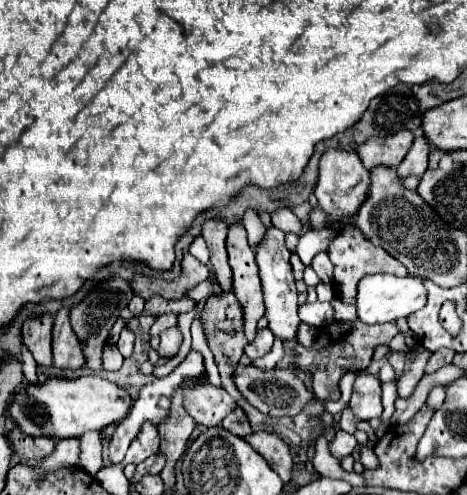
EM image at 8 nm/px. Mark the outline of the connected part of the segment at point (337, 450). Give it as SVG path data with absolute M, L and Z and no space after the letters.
M336 431L334 439L332 439L332 443L330 443L330 453L332 453L334 457L338 457L338 459L344 459L344 457L348 457L348 455L352 453L352 449L354 449L356 445L358 445L358 441L356 441L354 435L350 435L350 433L346 433L346 431Z

